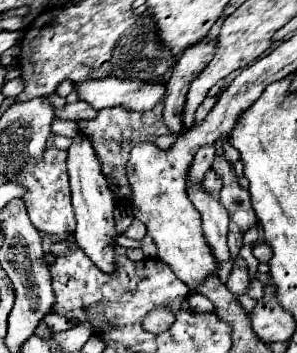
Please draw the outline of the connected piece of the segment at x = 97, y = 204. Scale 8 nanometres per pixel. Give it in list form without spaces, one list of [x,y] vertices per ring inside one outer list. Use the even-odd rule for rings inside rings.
[[[83,134],[75,136],[73,144],[67,152],[69,152],[67,168],[69,168],[69,178],[71,178],[73,208],[75,208],[75,218],[77,218],[77,230],[75,230],[77,244],[99,270],[103,270],[107,274],[115,274],[117,266],[115,266],[113,246],[115,246],[115,238],[119,236],[119,232],[115,228],[115,218],[113,218],[115,196],[109,190],[107,178],[101,172],[101,162],[99,162],[89,138],[85,138]]]

